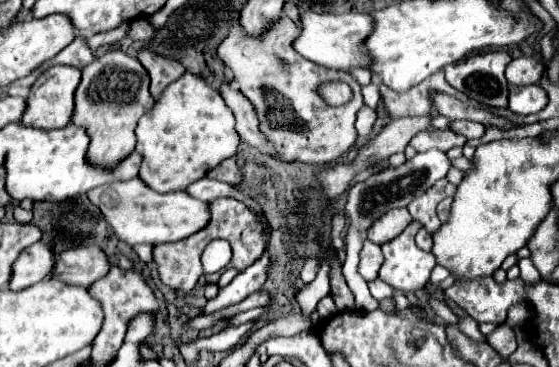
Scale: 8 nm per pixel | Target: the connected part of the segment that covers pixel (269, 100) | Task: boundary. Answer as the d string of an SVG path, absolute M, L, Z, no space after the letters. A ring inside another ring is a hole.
M234 16L230 34L218 46L218 56L232 70L240 92L256 106L260 130L268 140L274 142L284 160L316 166L334 164L356 142L354 122L358 110L364 106L360 84L348 72L322 68L320 64L298 56L298 52L294 52L296 38L298 24L286 20L286 16L280 18L274 28L270 28L260 40L246 36L242 26L238 24L238 16ZM326 80L342 80L350 84L354 98L340 108L328 106L316 94L316 86Z

